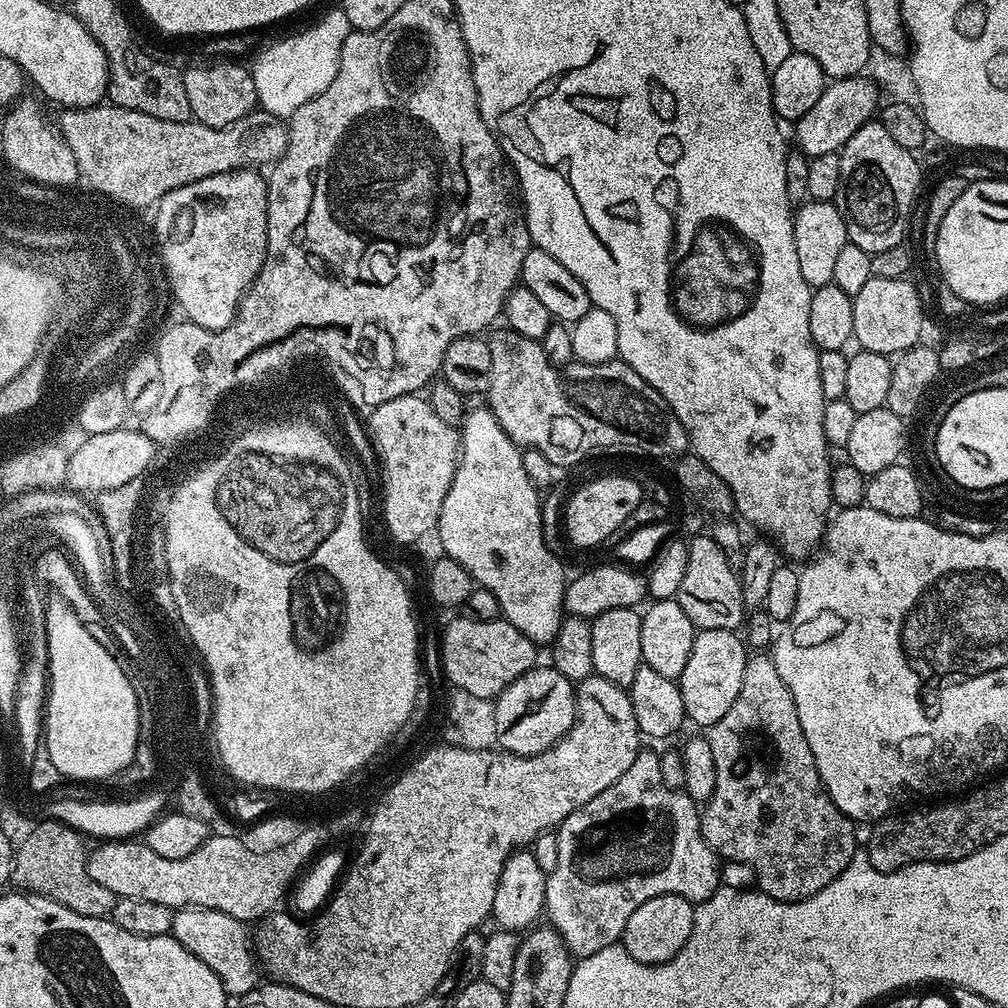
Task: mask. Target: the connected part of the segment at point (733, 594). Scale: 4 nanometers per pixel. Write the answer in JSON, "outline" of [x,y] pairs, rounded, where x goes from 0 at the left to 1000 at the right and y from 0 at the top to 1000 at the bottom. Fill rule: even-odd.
{"outline":[[[704,530],[688,531],[682,537],[683,557],[677,581],[670,589],[671,596],[681,605],[681,613],[691,625],[727,625],[739,618],[740,604],[737,597],[735,572],[728,563],[727,557],[714,544]]]}

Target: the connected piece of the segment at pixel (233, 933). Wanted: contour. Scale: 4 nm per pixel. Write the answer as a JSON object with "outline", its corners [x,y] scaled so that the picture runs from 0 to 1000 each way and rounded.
{"outline":[[[181,901],[172,904],[171,923],[169,928],[176,933],[192,950],[204,954],[212,966],[226,983],[227,989],[241,990],[255,979],[254,964],[256,953],[248,936],[248,925],[245,925],[239,914],[233,913],[228,907],[220,907],[207,901]]]}

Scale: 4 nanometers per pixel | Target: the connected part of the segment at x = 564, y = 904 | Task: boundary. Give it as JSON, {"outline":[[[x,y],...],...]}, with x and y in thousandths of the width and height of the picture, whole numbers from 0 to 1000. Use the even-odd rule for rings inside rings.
{"outline":[[[637,744],[629,752],[629,756],[625,756],[625,764],[621,764],[621,768],[617,768],[617,772],[613,772],[613,776],[609,776],[605,780],[601,780],[601,784],[597,784],[597,788],[593,788],[593,792],[585,792],[585,796],[581,796],[581,800],[577,800],[573,804],[566,806],[561,813],[555,817],[552,825],[552,834],[554,835],[554,859],[549,865],[543,866],[540,875],[540,900],[542,909],[545,909],[547,920],[558,931],[561,940],[568,949],[584,948],[593,942],[597,942],[601,938],[612,936],[618,930],[619,920],[625,911],[625,907],[629,907],[629,903],[633,903],[633,899],[637,899],[637,895],[641,895],[645,891],[653,891],[657,887],[673,887],[677,891],[687,894],[688,898],[695,897],[700,891],[704,891],[715,880],[714,873],[714,857],[715,850],[710,848],[710,844],[702,838],[700,831],[694,822],[695,803],[692,801],[691,795],[686,794],[683,787],[678,784],[672,784],[661,780],[661,776],[657,774],[657,760],[655,759],[655,751],[649,745]]]}

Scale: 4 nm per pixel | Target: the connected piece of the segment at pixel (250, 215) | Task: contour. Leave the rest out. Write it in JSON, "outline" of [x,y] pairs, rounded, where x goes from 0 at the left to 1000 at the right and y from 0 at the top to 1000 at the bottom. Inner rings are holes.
{"outline":[[[254,169],[221,171],[170,187],[156,201],[153,229],[159,234],[157,258],[163,261],[171,294],[193,324],[217,329],[234,314],[238,295],[252,280],[266,243],[266,180]]]}

